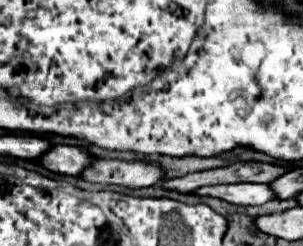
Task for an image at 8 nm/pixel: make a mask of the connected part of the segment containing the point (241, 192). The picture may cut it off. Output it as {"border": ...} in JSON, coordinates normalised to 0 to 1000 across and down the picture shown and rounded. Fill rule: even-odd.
{"border":[[[792,740],[766,756],[673,756],[673,764],[653,764],[647,789],[706,797],[706,805],[746,813],[759,829],[792,829],[792,837],[878,829],[884,813],[911,797],[891,748],[832,748],[832,740]]]}

